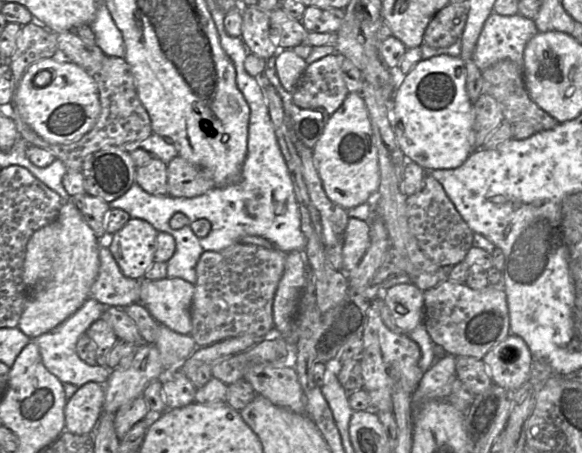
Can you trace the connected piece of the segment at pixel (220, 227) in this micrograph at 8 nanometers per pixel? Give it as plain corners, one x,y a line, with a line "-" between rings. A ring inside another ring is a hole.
224,27
223,29
225,33
219,34
221,46
234,63
237,86
250,108
247,155
242,165
240,180
232,185
215,187
194,198
155,196
134,183
121,197
108,203
110,208
122,209
131,218
147,221
157,232
172,235
176,248
173,256
167,261
167,277
181,278
193,285
196,283
196,265
202,253
221,251
240,242
244,236
263,237
269,240
273,247
286,253
294,250
303,252
306,246
293,183
278,144
263,86
259,78
251,76
244,68
249,51
242,38
230,36
-
177,212
186,216
187,223
179,229
173,229
169,221
-
199,219
210,222
210,231
205,237
197,237
191,228

